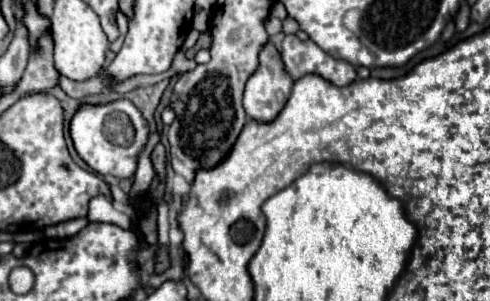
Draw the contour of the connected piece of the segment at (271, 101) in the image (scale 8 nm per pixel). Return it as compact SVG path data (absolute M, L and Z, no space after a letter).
M268 42L260 54L260 68L250 76L244 90L244 110L250 120L272 122L286 106L294 82L282 68L280 54Z

